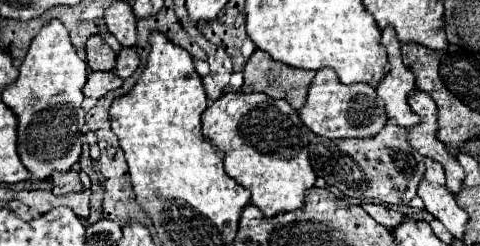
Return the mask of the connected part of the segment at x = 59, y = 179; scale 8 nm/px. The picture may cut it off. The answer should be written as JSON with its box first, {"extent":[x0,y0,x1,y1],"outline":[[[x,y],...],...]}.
{"extent":[51,169,83,195],"outline":[[[71,169],[71,171],[65,171],[65,173],[55,171],[55,173],[51,175],[51,181],[53,181],[53,193],[55,193],[55,195],[65,195],[65,193],[83,191],[83,185],[81,185],[81,179],[79,179],[77,169]]]}

